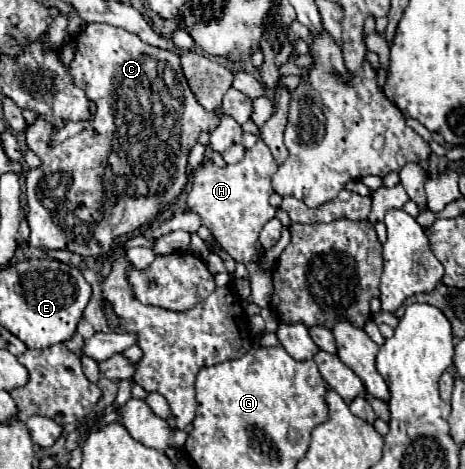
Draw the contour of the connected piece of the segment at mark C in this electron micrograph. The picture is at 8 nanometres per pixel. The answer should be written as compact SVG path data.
M87 23L73 41L75 57L69 65L69 73L73 83L85 91L89 101L95 103L95 119L91 127L55 145L51 145L55 127L45 117L37 115L35 123L27 127L27 147L43 161L41 167L25 173L29 207L27 221L31 227L31 247L67 249L87 259L105 257L121 237L131 235L143 225L151 225L177 203L189 183L189 151L203 129L215 129L219 123L219 111L207 113L201 109L187 85L179 53L175 51L147 45L135 33L103 23Z

